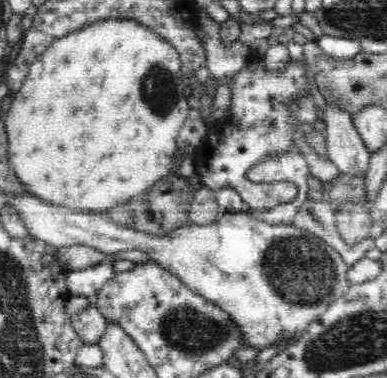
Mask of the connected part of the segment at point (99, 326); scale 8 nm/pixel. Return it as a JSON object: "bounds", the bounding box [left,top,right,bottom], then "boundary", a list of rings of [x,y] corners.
{"bounds":[69,306,108,345],"boundary":[[[88,306],[83,311],[69,317],[73,332],[84,343],[95,345],[108,328],[108,321],[96,306]]]}

